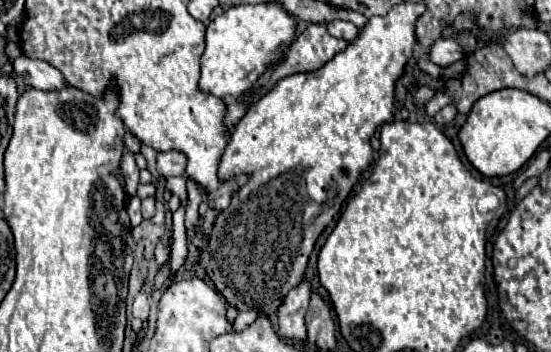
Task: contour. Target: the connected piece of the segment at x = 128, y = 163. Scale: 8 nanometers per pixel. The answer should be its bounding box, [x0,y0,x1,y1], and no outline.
[120,152,140,196]

